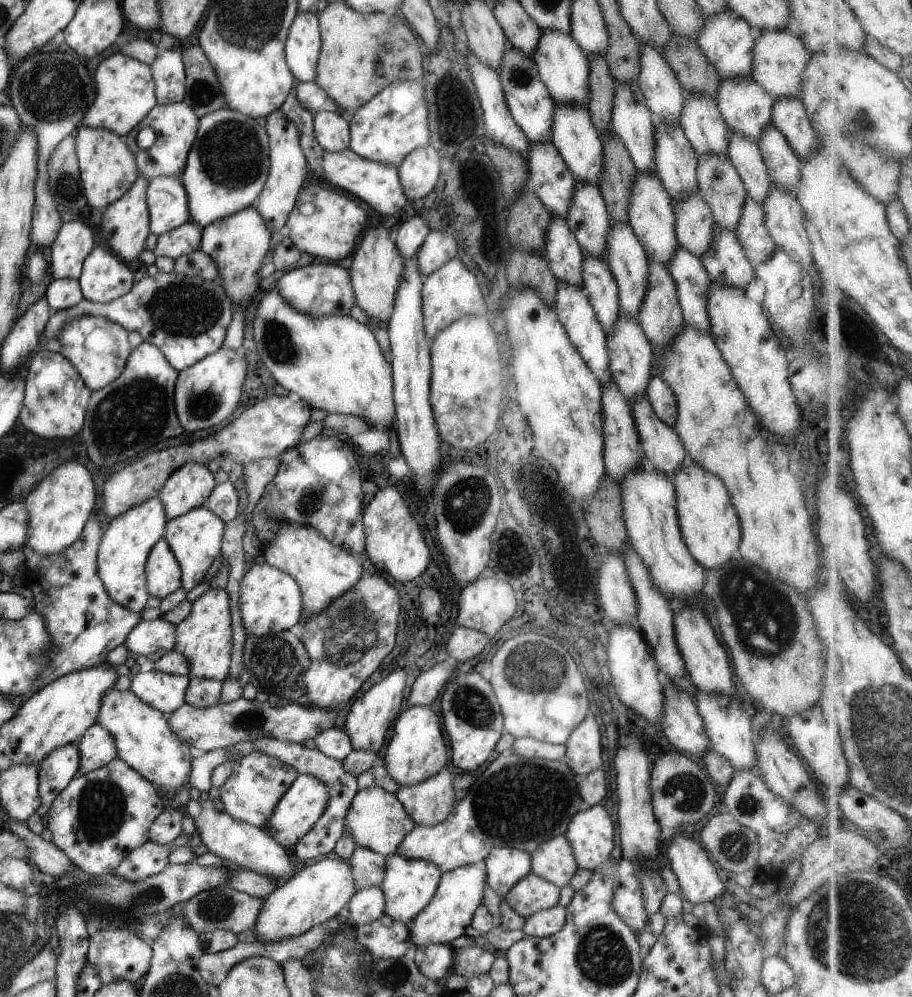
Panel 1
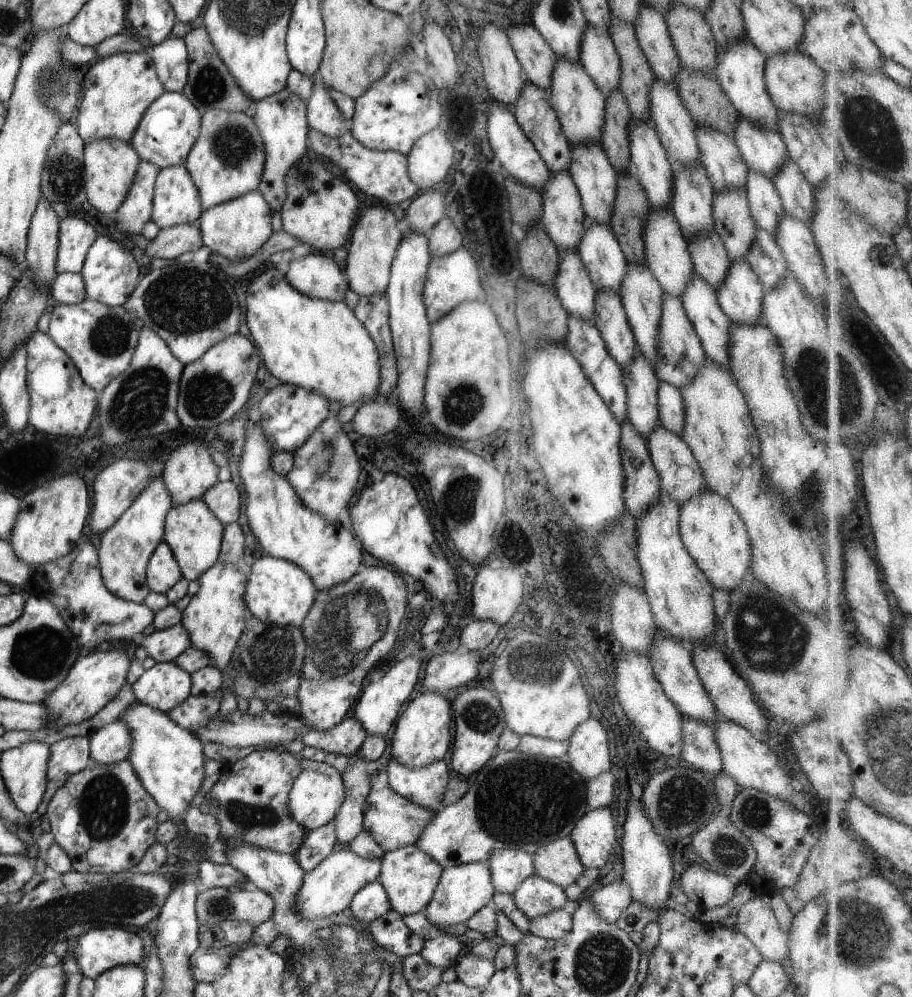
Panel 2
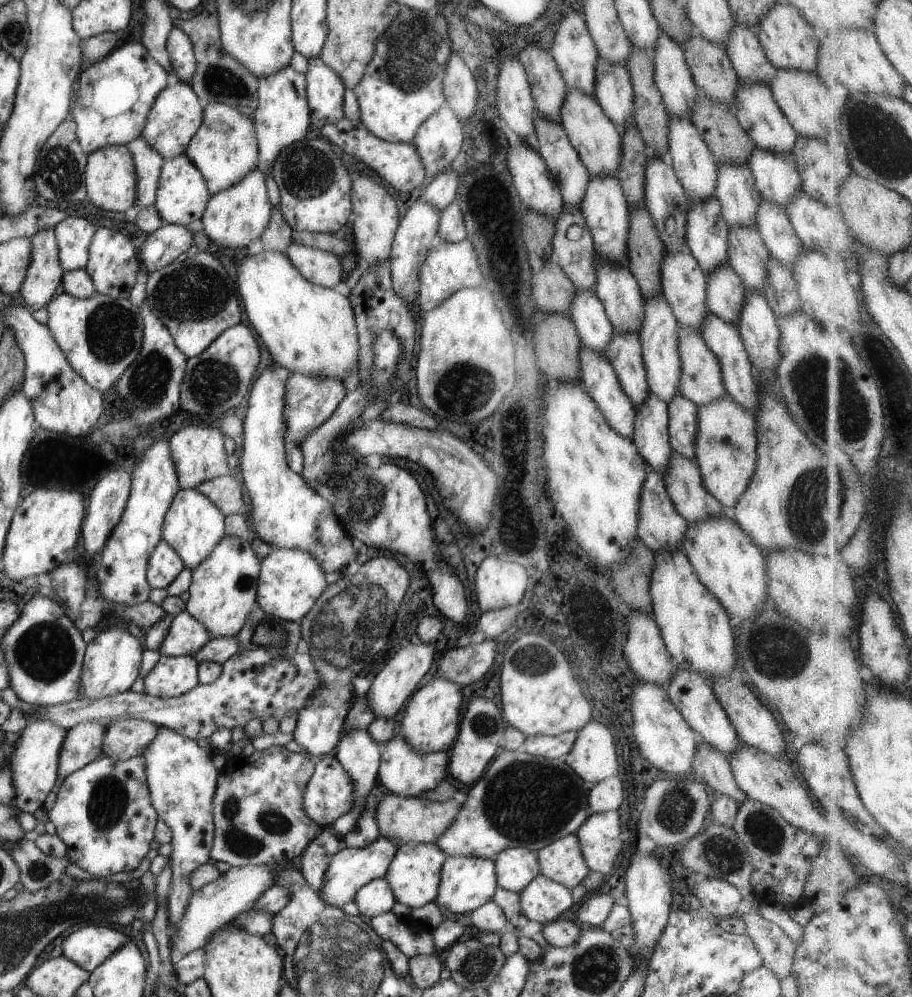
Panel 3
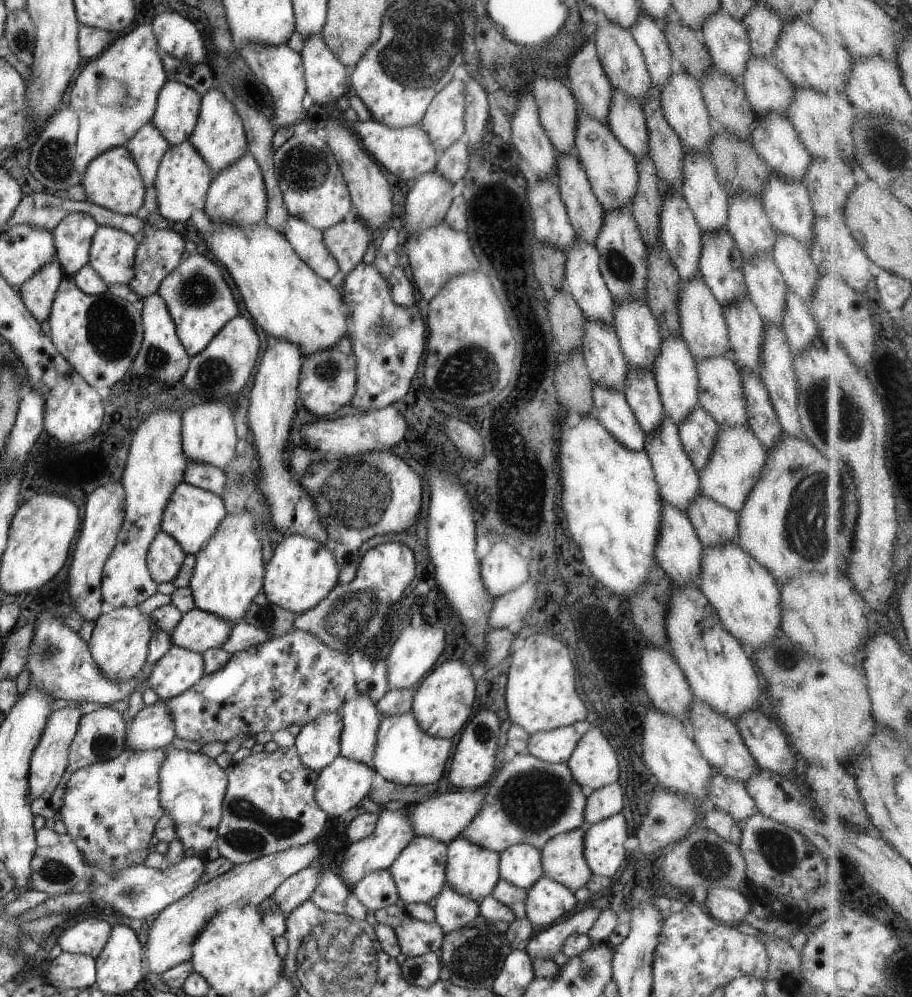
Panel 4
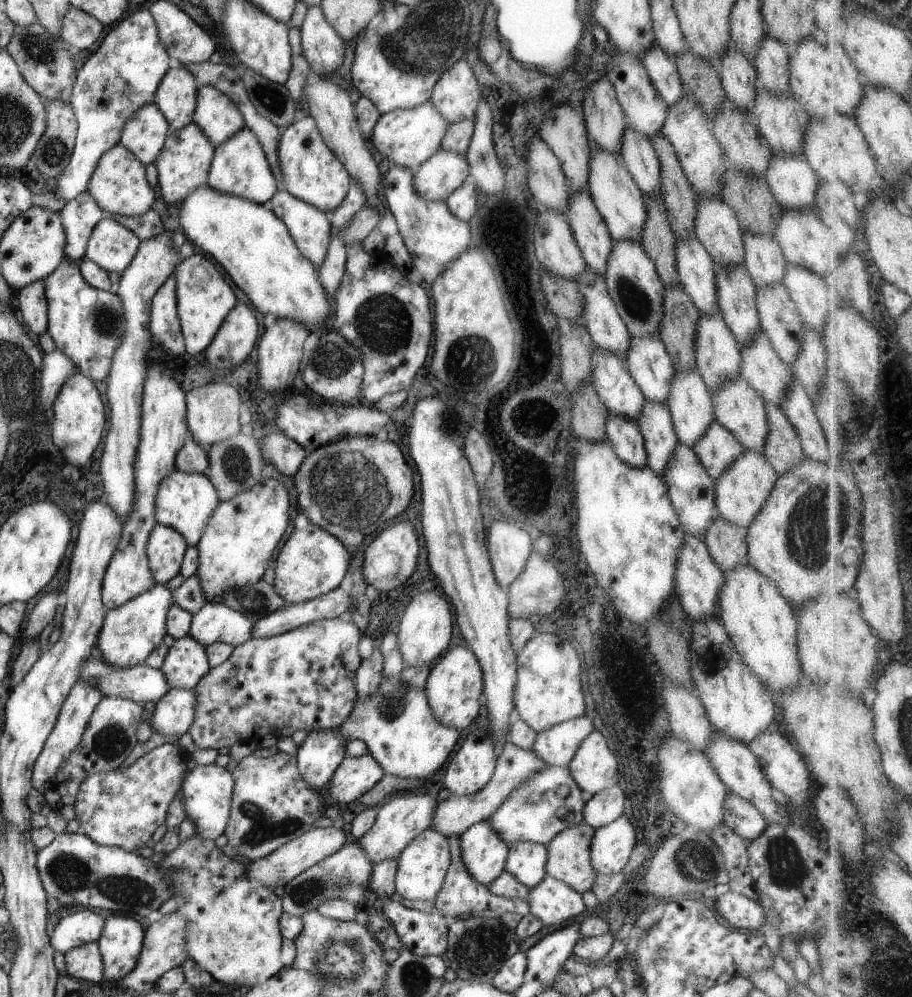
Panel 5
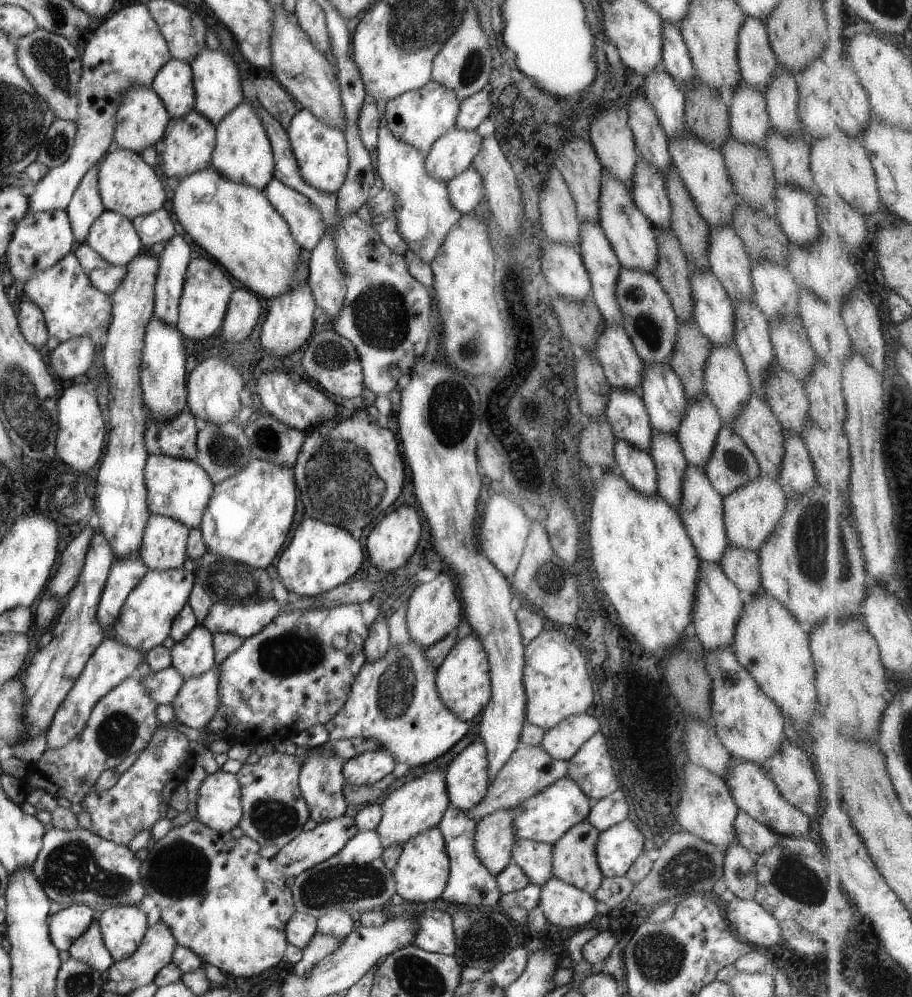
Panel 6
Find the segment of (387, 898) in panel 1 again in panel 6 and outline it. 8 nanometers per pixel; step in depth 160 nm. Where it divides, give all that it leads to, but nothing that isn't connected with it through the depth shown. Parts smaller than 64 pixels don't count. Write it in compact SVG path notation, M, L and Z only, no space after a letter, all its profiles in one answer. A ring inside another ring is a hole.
M437 827L429 828L403 843L393 868L395 893L408 902L432 902L443 893L448 878L449 860L445 844Z

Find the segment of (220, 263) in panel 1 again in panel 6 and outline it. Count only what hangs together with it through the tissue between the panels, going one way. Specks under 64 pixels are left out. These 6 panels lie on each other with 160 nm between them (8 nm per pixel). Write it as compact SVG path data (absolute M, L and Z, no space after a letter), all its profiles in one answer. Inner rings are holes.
M243 97L229 114L225 114L221 122L215 124L214 130L215 145L211 152L210 166L231 182L241 182L257 190L263 190L272 178L273 156L257 108Z

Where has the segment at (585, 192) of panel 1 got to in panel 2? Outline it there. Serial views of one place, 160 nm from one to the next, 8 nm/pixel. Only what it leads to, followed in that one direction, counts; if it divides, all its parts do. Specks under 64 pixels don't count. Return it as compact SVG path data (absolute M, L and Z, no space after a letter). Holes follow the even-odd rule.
M586 224L576 252L596 290L611 290L619 295L627 264L610 226Z

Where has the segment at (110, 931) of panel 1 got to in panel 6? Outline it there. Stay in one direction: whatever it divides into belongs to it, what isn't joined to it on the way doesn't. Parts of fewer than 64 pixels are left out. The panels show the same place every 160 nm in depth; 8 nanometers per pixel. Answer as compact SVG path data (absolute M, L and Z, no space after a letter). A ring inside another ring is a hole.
M75 902L74 904L69 904L64 906L63 909L54 909L48 917L48 930L49 939L51 944L55 946L57 951L68 951L71 944L87 930L87 926L91 924L91 920L95 918L95 911L88 905L83 905L82 903Z

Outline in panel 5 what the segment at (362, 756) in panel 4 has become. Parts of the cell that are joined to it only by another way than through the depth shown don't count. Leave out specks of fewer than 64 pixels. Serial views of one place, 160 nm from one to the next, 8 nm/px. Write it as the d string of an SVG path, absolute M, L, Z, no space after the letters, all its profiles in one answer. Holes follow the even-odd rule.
M380 648L371 652L369 658L361 660L354 676L354 690L356 698L367 700L371 694L377 692L377 686L382 680L383 656Z

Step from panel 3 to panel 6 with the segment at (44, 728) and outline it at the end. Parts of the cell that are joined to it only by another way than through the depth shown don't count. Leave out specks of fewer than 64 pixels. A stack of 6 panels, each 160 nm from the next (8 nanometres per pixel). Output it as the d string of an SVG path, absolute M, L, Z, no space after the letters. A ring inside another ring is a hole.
M105 636L101 644L95 648L95 651L87 660L81 675L67 692L61 707L57 708L52 722L49 724L49 729L46 731L47 743L45 749L62 748L71 738L75 738L83 730L93 704L103 694L107 694L111 688L117 686L121 680L135 674L137 665L141 662L142 657L145 659L145 652L129 648L129 646L121 644L121 642L117 642L114 637Z

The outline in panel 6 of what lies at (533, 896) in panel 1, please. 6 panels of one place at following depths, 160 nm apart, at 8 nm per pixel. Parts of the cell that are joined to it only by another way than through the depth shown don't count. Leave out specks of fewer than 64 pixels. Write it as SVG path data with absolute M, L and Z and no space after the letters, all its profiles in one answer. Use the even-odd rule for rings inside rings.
M552 877L541 886L538 906L546 922L564 929L591 922L596 903L591 894Z

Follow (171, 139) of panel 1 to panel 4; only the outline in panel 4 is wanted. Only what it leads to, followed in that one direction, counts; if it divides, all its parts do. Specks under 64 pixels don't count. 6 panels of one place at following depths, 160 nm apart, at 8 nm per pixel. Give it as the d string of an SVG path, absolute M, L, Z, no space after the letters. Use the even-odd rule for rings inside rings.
M167 80L159 90L151 124L170 146L183 142L197 123L201 96L181 82Z

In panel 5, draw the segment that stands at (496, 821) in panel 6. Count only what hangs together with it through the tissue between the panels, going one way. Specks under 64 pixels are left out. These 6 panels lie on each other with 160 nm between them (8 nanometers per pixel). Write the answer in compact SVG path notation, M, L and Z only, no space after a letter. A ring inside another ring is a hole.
M489 820L473 824L459 836L461 862L467 874L483 886L491 884L503 872L508 850L509 844L497 838Z

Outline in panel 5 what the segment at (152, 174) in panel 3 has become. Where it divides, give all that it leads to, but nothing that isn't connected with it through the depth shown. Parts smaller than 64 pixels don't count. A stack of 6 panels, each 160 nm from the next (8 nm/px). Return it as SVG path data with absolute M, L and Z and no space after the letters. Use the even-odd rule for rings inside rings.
M147 102L127 118L118 144L147 167L155 161L167 136L168 125L163 114L153 102Z

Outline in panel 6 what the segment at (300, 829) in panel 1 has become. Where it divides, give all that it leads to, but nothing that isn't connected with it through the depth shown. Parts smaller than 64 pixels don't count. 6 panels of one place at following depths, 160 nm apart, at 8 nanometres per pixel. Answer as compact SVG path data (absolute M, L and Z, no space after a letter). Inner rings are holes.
M367 750L348 759L342 765L344 782L362 786L377 782L391 773L395 766L395 758L385 750Z

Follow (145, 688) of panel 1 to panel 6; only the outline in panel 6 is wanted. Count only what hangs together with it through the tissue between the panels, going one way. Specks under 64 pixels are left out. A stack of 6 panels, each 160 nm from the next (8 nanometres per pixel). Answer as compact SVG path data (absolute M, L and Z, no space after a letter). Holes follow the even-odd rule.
M195 624L180 642L175 642L169 652L171 664L185 679L203 674L215 665L213 634L203 624Z

